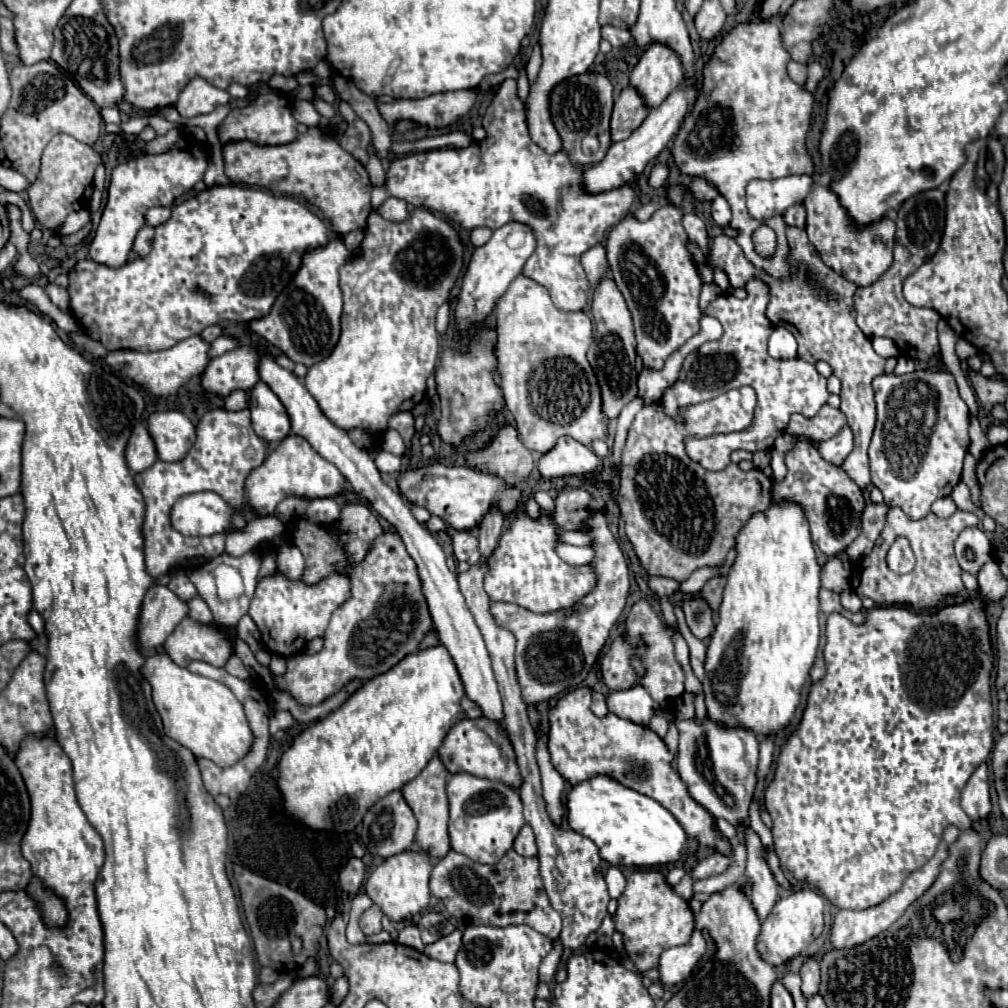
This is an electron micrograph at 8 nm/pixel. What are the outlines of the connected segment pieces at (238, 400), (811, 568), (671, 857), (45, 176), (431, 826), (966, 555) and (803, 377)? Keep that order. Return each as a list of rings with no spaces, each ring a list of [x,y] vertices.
[[[237,389],[237,391],[227,395],[227,399],[225,399],[225,409],[227,411],[241,411],[245,407],[247,407],[247,393],[245,391]]]
[[[781,499],[763,513],[751,515],[735,539],[737,557],[729,569],[715,633],[707,647],[707,677],[703,681],[707,715],[727,725],[741,725],[755,733],[777,733],[793,719],[801,687],[809,677],[819,645],[819,589],[821,565],[813,549],[805,509]]]
[[[597,775],[589,781],[575,785],[567,795],[567,823],[573,831],[583,837],[589,837],[601,851],[601,859],[617,867],[657,867],[675,863],[687,851],[687,833],[681,823],[655,799],[641,795],[633,789],[623,787],[607,775]]]
[[[55,135],[43,151],[41,171],[29,187],[29,205],[33,215],[47,229],[59,227],[71,211],[87,209],[93,193],[93,173],[101,163],[101,153],[85,143],[79,143],[71,135]]]
[[[433,757],[425,771],[421,771],[421,775],[417,775],[415,779],[411,779],[405,787],[403,787],[403,797],[409,803],[409,807],[413,809],[417,821],[419,821],[419,829],[415,835],[417,845],[421,847],[421,851],[425,851],[429,857],[435,859],[443,859],[449,851],[449,833],[447,833],[447,821],[449,821],[449,803],[445,799],[445,775],[447,769],[441,763],[439,757]]]
[[[979,527],[965,529],[957,541],[955,541],[955,555],[959,561],[959,567],[971,575],[977,575],[977,571],[991,561],[991,539],[989,535]]]
[[[751,279],[745,289],[747,299],[743,301],[733,295],[719,295],[715,301],[709,303],[705,315],[713,315],[715,319],[719,319],[719,323],[723,323],[723,337],[717,341],[703,343],[697,351],[689,353],[683,361],[679,379],[669,385],[661,397],[665,415],[681,421],[681,411],[685,407],[715,399],[717,395],[733,387],[749,385],[757,391],[753,423],[741,433],[721,435],[721,469],[729,465],[729,455],[735,449],[745,449],[751,453],[771,449],[775,439],[785,431],[791,413],[813,417],[829,399],[827,379],[817,373],[813,363],[807,363],[803,359],[779,361],[767,353],[767,337],[773,331],[773,325],[765,315],[769,303],[769,287],[759,279]]]

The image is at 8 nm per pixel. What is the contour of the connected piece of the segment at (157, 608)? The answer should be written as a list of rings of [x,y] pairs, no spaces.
[[[155,585],[147,591],[139,619],[139,643],[145,651],[161,649],[177,623],[187,615],[189,605],[177,599],[165,585]]]

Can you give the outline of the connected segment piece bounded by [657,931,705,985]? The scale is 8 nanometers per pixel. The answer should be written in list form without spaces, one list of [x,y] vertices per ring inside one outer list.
[[[693,931],[691,941],[679,947],[665,949],[659,955],[659,979],[663,985],[677,985],[685,981],[705,955],[705,937],[701,931]]]

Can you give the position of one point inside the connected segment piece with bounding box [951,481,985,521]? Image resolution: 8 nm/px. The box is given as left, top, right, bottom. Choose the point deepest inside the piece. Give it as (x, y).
(961, 495)

